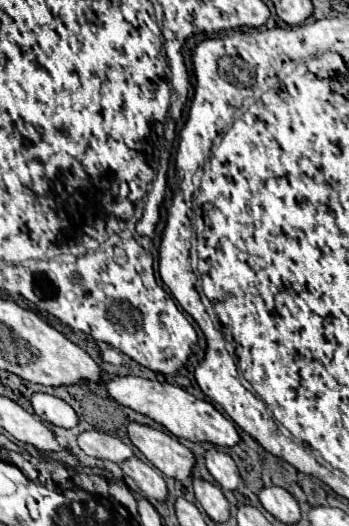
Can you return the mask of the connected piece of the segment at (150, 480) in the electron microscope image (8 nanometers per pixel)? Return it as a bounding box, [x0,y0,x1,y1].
[120,457,168,501]

